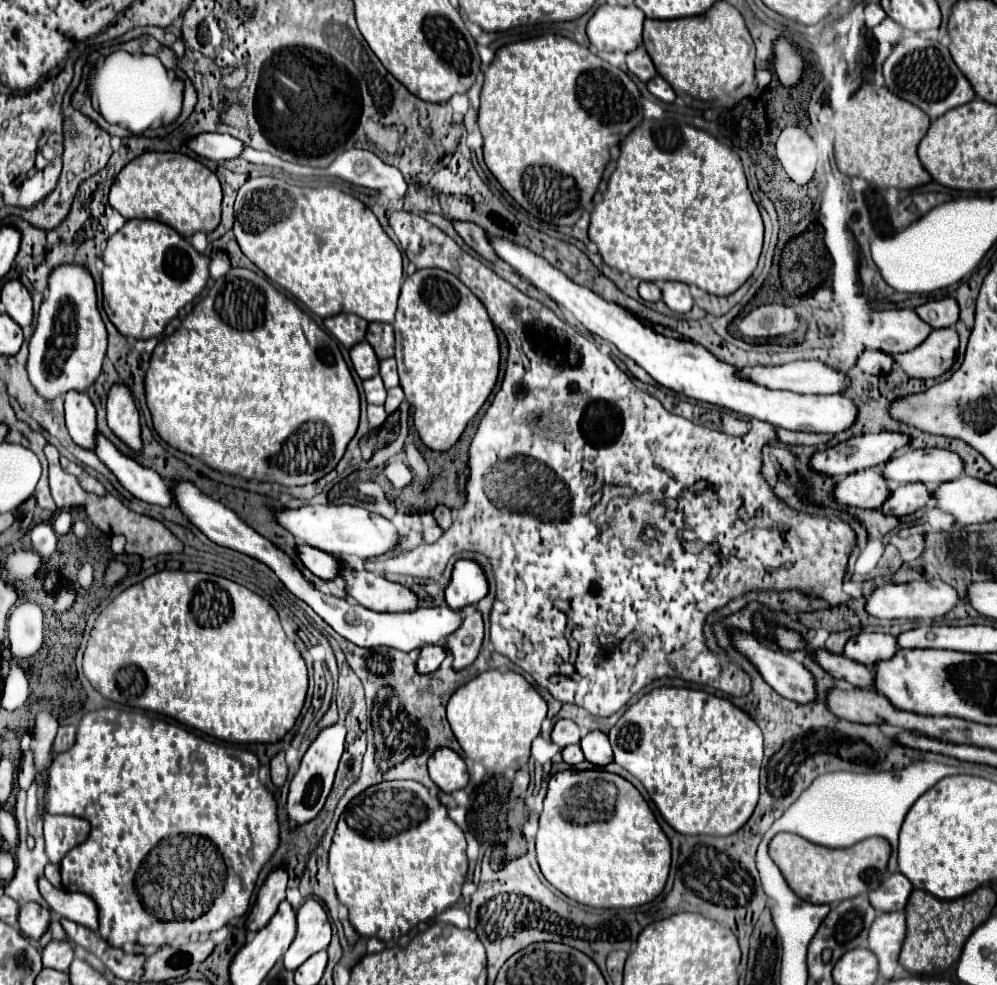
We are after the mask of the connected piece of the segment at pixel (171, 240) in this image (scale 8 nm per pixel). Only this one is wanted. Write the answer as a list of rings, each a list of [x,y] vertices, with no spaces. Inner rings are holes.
[[[139,219],[127,221],[113,237],[109,237],[103,253],[103,265],[105,265],[101,273],[103,309],[109,321],[117,327],[117,331],[133,339],[159,337],[165,325],[179,313],[181,307],[185,307],[201,293],[201,289],[209,279],[209,269],[207,269],[209,259],[197,253],[191,247],[191,243],[183,239],[175,229],[159,221],[139,221]]]

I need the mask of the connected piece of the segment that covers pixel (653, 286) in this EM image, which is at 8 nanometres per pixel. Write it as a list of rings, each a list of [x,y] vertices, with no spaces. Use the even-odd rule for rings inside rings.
[[[641,281],[641,285],[639,285],[639,295],[641,295],[641,299],[645,299],[645,301],[659,301],[659,299],[661,299],[661,287],[659,287],[657,283]]]

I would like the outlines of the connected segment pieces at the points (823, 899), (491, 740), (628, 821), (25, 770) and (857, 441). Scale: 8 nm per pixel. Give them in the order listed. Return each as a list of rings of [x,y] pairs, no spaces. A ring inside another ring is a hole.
[[[777,833],[769,841],[769,855],[797,897],[807,903],[829,905],[877,889],[887,875],[891,847],[881,837],[871,837],[847,849],[827,849],[793,833]]]
[[[485,671],[461,685],[449,699],[447,719],[465,755],[485,765],[487,771],[521,769],[529,761],[531,741],[539,735],[547,703],[515,671]]]
[[[565,769],[549,779],[543,813],[539,817],[537,861],[545,879],[577,903],[599,909],[639,907],[663,891],[671,865],[671,845],[647,801],[627,779],[601,769]]]
[[[27,763],[19,769],[19,787],[21,789],[27,789],[33,781],[35,781],[35,773],[37,773],[37,769],[35,767],[29,767]]]
[[[871,433],[871,435],[859,435],[859,437],[851,437],[847,441],[841,441],[833,447],[827,447],[825,451],[817,451],[811,455],[809,459],[809,469],[815,473],[823,473],[829,477],[847,477],[849,473],[857,473],[863,471],[867,467],[875,467],[881,463],[887,463],[887,459],[891,457],[891,453],[899,447],[907,445],[907,437],[897,435],[897,433]]]

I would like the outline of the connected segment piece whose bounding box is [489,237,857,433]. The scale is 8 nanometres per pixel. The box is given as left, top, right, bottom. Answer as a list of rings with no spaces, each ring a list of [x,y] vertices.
[[[489,237],[495,253],[515,267],[523,279],[527,279],[533,287],[547,293],[553,301],[561,303],[571,317],[575,317],[585,329],[591,333],[611,341],[621,353],[631,357],[635,363],[639,363],[659,385],[669,387],[677,393],[683,393],[687,397],[693,397],[697,401],[713,403],[725,409],[731,409],[735,413],[743,413],[749,417],[755,417],[759,421],[767,421],[775,427],[791,429],[791,431],[813,431],[813,433],[839,433],[853,425],[857,409],[853,401],[849,401],[843,395],[801,395],[795,391],[785,389],[769,389],[765,385],[759,385],[751,379],[743,379],[739,375],[739,369],[735,365],[729,365],[721,359],[717,359],[709,349],[705,349],[701,343],[687,341],[687,339],[673,339],[663,333],[657,333],[653,327],[643,325],[639,317],[635,317],[631,311],[623,309],[617,303],[605,301],[601,295],[593,293],[587,287],[575,285],[571,279],[567,279],[561,271],[551,267],[543,257],[537,257],[535,253],[523,249],[521,245],[515,245],[507,239],[495,239]]]

